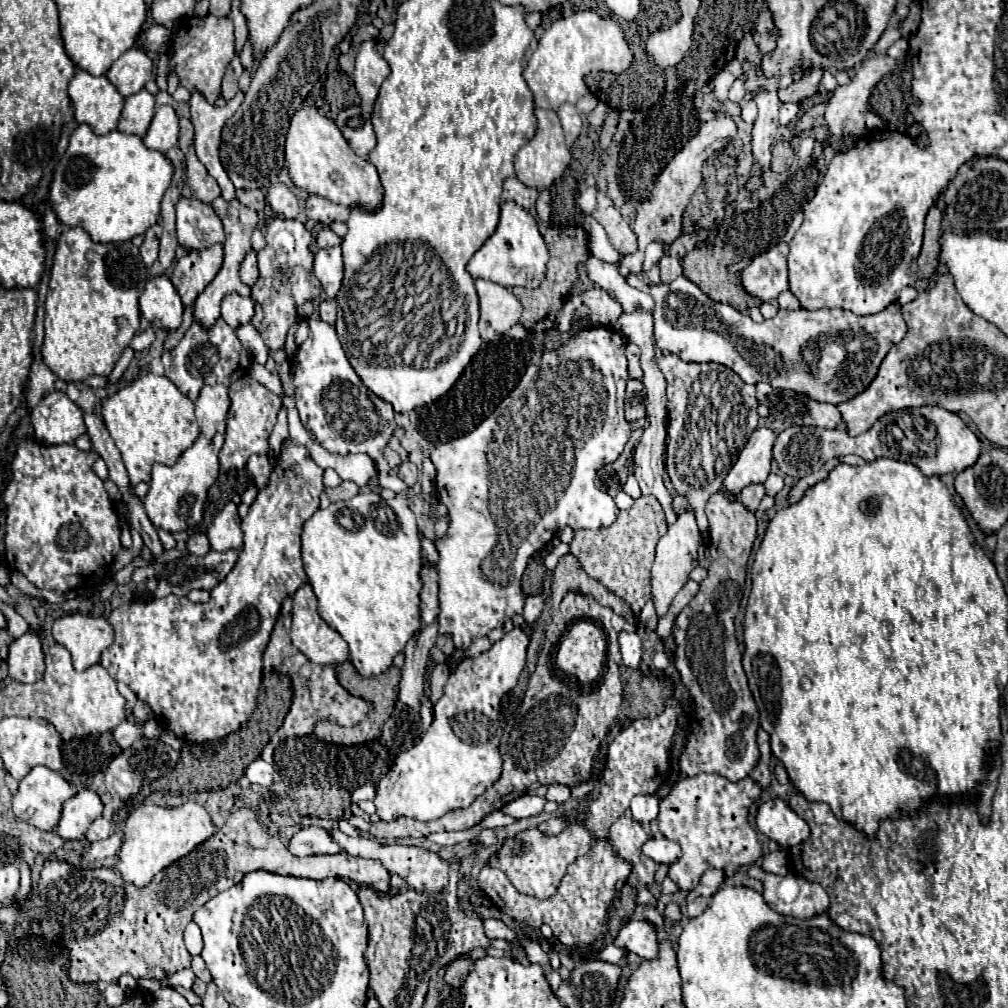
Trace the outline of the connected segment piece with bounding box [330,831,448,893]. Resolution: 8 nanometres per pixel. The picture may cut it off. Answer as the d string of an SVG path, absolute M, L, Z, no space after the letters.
M332 831L330 835L350 855L380 859L388 871L400 875L416 891L440 893L440 891L444 891L448 887L448 865L446 865L446 861L440 859L436 853L430 853L428 849L406 847L406 845L398 845L398 843L396 845L380 845L378 841L372 841L372 839L366 839L366 837L348 837L342 831Z

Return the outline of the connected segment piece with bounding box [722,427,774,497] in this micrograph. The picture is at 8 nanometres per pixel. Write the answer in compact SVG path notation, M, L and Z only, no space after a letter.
M766 427L756 429L748 439L746 447L742 449L738 461L726 475L722 491L730 497L736 497L746 485L764 483L770 473L772 445L774 445L774 433Z

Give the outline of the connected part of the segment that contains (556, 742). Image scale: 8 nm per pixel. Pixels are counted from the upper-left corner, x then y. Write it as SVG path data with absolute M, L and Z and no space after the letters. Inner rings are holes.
M568 593L562 603L558 613L554 615L550 627L546 629L546 643L542 647L542 653L538 657L536 671L530 675L530 685L524 695L522 707L520 707L520 717L518 725L512 727L510 733L506 733L500 739L500 755L504 759L504 771L502 777L476 801L460 811L448 813L442 819L434 819L428 823L414 821L410 817L400 817L392 823L378 821L372 823L370 833L376 839L402 839L402 837L424 837L428 833L436 831L461 831L467 830L480 823L488 813L494 809L500 809L508 801L528 793L528 789L534 781L542 785L552 785L552 783L562 783L568 787L574 787L590 777L590 767L594 753L600 747L600 741L606 737L608 727L614 723L620 703L622 703L622 683L620 683L620 673L618 673L618 663L622 661L620 657L620 647L618 647L618 633L620 631L636 631L636 625L630 625L622 615L616 615L610 607L600 607L596 605L594 597L582 595L582 593ZM578 615L582 619L592 619L598 623L608 637L608 663L606 663L606 673L604 677L596 683L594 689L580 691L562 677L554 677L550 671L552 663L552 649L556 647L564 627L568 623L578 621ZM546 671L546 673L540 673Z

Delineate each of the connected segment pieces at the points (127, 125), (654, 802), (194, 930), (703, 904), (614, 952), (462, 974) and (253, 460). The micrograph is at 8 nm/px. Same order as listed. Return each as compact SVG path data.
M146 89L138 91L136 95L126 97L122 117L118 121L118 131L144 137L154 117L154 107L156 107L154 95L150 95Z
M636 795L630 803L630 811L638 823L650 823L658 817L658 797L656 795Z
M190 921L188 927L184 929L184 943L186 943L186 949L190 955L200 955L202 953L202 935L200 935L200 927Z
M703 896L697 897L693 901L687 903L687 912L689 918L698 917L701 915L709 904L710 898Z
M614 943L612 945L608 945L608 947L604 947L602 951L600 951L600 955L598 955L598 959L600 961L606 961L606 963L618 963L622 957L626 957L628 955L628 951L624 951L622 947L616 947Z
M456 959L452 961L448 967L446 967L446 975L444 975L444 981L450 985L450 987L462 987L468 971L472 969L472 961L470 959Z
M252 455L247 461L246 468L252 473L258 489L262 489L262 487L268 483L268 477L270 477L270 473L272 473L272 463L270 463L268 457Z

